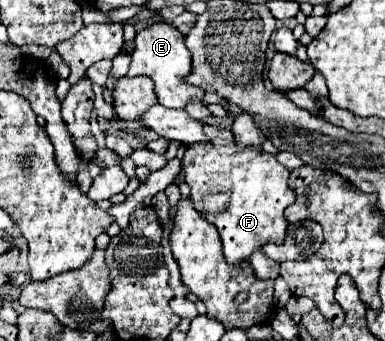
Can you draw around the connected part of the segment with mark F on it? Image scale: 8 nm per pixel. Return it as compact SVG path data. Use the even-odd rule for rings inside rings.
M206 125L210 143L196 143L184 155L186 183L192 189L192 203L208 223L212 223L222 239L224 255L230 265L248 261L250 255L266 243L284 243L288 221L284 209L294 203L294 191L288 187L290 171L276 161L274 155L252 151L252 147L236 147L232 131Z

